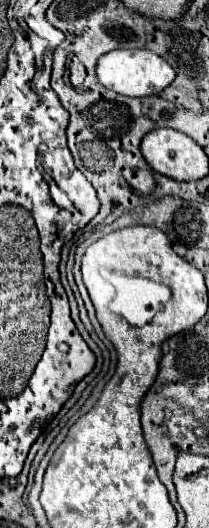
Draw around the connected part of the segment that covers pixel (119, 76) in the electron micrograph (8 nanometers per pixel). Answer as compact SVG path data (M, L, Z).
M113 50L107 52L99 58L97 62L97 80L123 96L151 96L151 94L159 94L163 88L167 88L175 78L175 70L157 54L149 52L149 50Z

